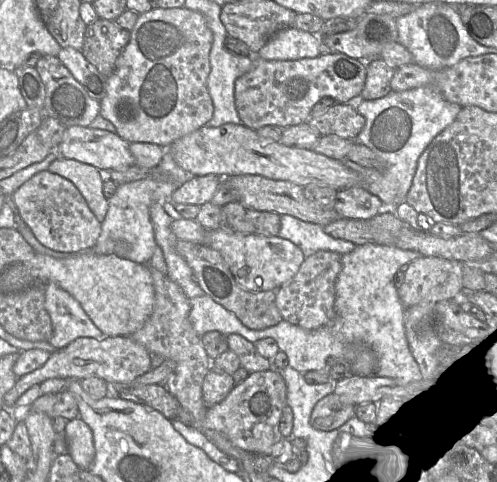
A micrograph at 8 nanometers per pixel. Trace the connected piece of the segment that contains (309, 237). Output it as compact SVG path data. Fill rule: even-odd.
M280 215L280 218L281 228L277 237L294 243L302 250L305 258L325 250L345 255L357 247L350 241L326 234L321 225L305 222L290 215Z

